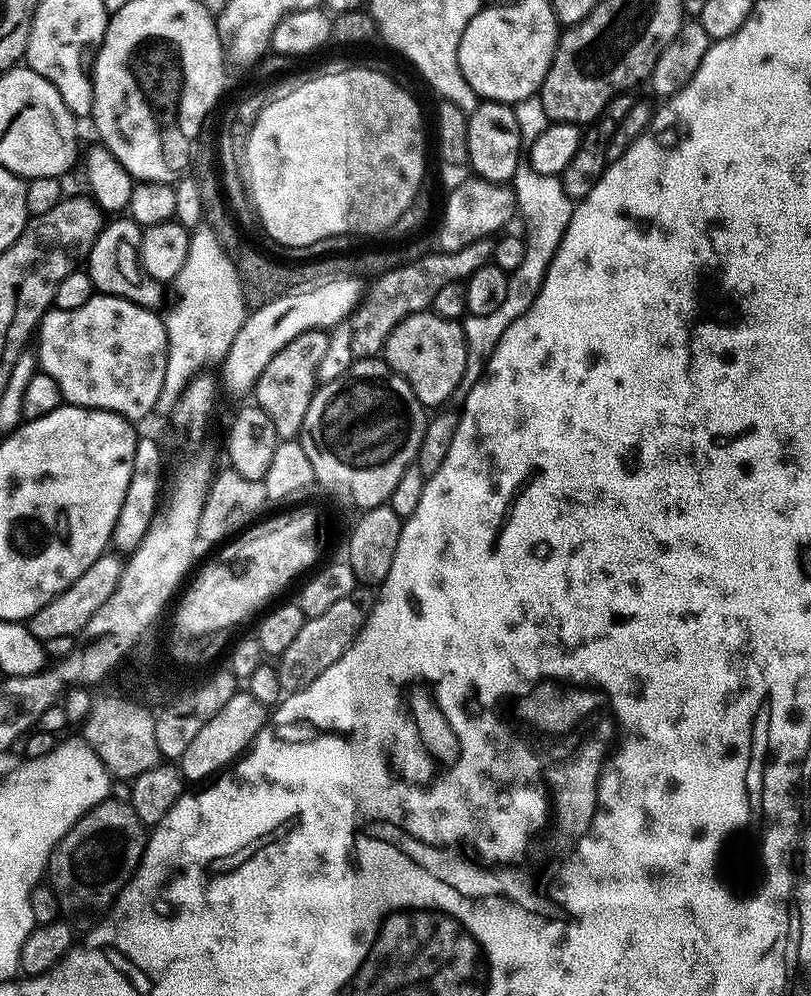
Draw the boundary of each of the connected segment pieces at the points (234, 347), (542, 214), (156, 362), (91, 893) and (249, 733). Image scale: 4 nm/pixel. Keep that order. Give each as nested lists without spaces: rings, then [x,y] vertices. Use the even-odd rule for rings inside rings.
[[[337,276],[313,283],[303,290],[293,290],[251,309],[242,322],[242,330],[238,330],[234,342],[230,342],[230,350],[219,361],[218,380],[223,391],[225,388],[232,396],[244,396],[247,392],[249,395],[262,370],[266,370],[266,362],[270,362],[282,346],[298,338],[298,334],[306,334],[306,330],[331,330],[360,305],[365,291],[365,285],[357,277]]]
[[[546,176],[531,179],[517,179],[514,184],[516,206],[519,215],[521,217],[524,215],[525,230],[523,229],[523,231],[526,233],[528,246],[526,255],[522,258],[522,266],[518,266],[518,270],[508,273],[506,298],[498,306],[498,310],[477,316],[465,315],[462,320],[468,361],[466,370],[462,374],[462,382],[458,382],[458,390],[455,395],[455,399],[460,402],[465,400],[470,394],[470,390],[474,390],[478,378],[484,373],[494,346],[498,346],[498,338],[502,338],[502,334],[506,334],[506,329],[515,320],[522,318],[522,314],[526,314],[526,310],[530,310],[530,306],[534,306],[534,298],[538,298],[538,294],[542,290],[546,270],[550,270],[550,262],[554,262],[554,254],[566,234],[566,226],[570,226],[574,201],[564,193],[560,177]]]
[[[93,294],[84,305],[78,306],[78,310],[49,308],[40,319],[39,340],[34,346],[39,371],[50,374],[50,378],[58,382],[64,403],[116,412],[133,422],[144,420],[151,412],[157,411],[156,403],[162,394],[162,378],[166,378],[168,357],[166,326],[159,311],[143,308],[126,298]]]
[[[109,798],[91,808],[62,837],[48,859],[46,876],[60,899],[61,913],[65,917],[88,916],[111,908],[140,864],[145,839],[145,825],[140,823],[131,804]]]
[[[237,690],[230,702],[226,702],[226,706],[222,706],[222,710],[218,710],[218,714],[214,714],[214,718],[210,718],[210,722],[206,722],[202,730],[198,730],[198,735],[191,740],[190,747],[181,754],[178,767],[185,781],[207,781],[225,771],[247,752],[252,739],[264,729],[269,719],[269,709],[262,702],[258,702],[258,698],[254,698],[246,690]]]

